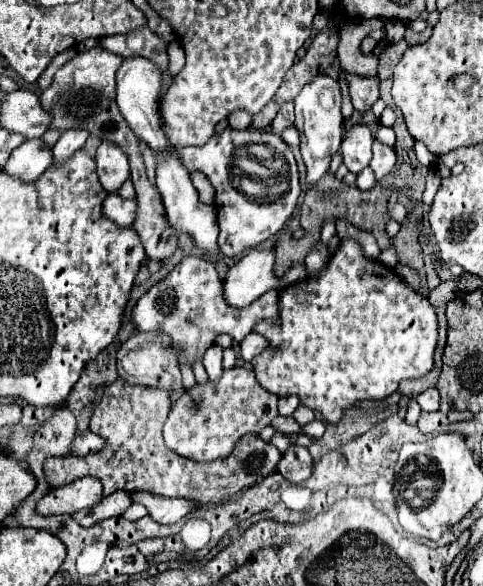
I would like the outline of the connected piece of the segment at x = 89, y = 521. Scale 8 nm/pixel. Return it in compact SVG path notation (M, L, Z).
M124 491L112 493L110 497L104 497L98 505L94 505L94 509L82 511L82 513L74 513L74 521L80 523L82 527L90 527L94 523L100 523L108 517L120 517L124 513L124 509L130 505L130 495Z

